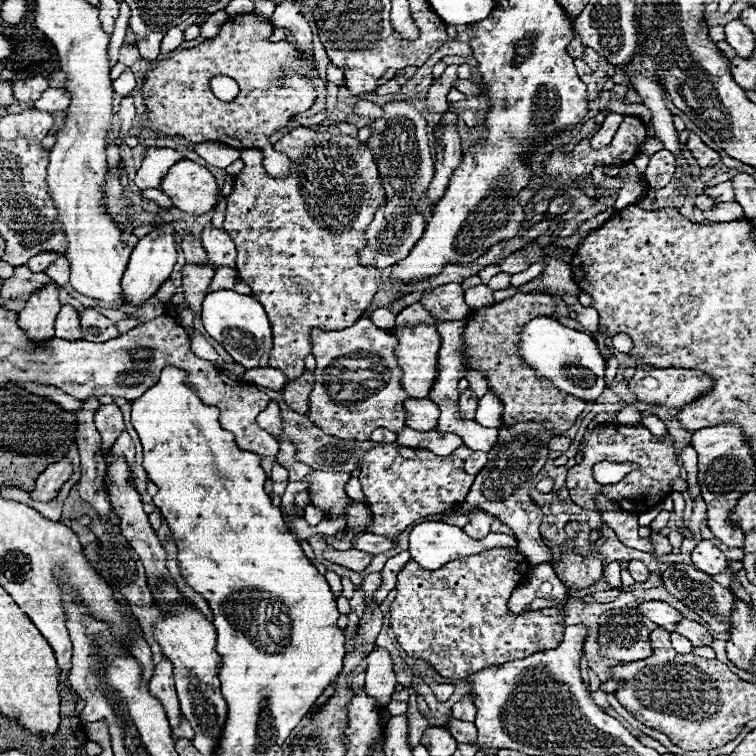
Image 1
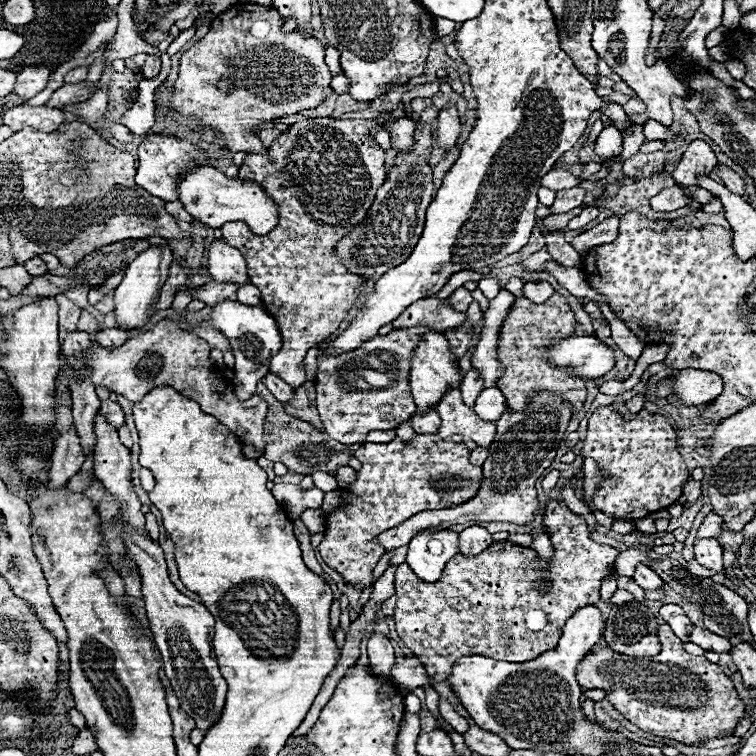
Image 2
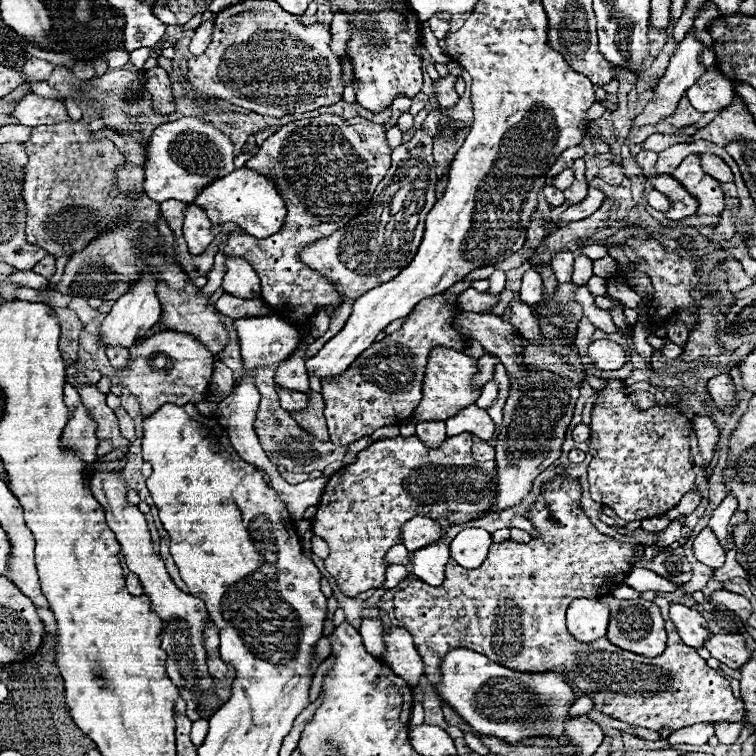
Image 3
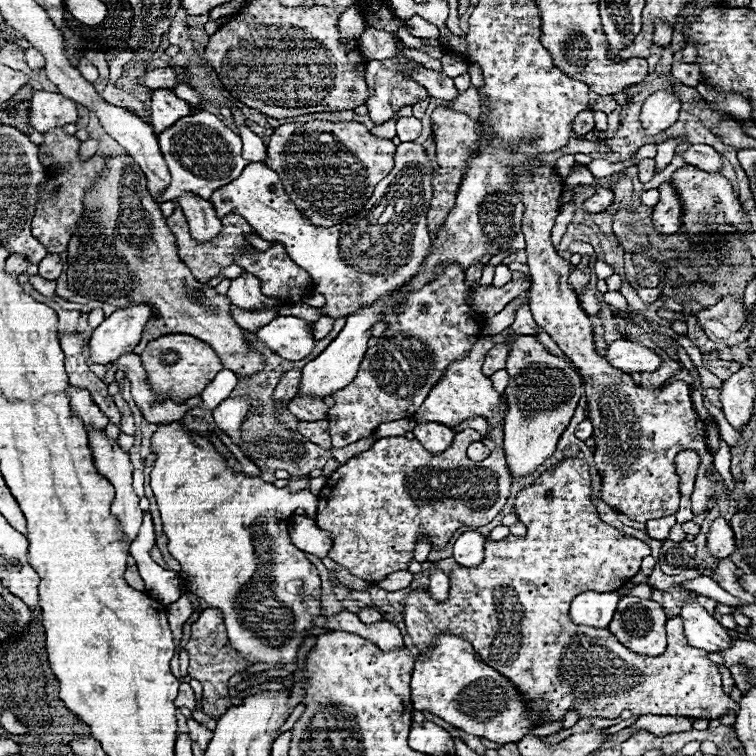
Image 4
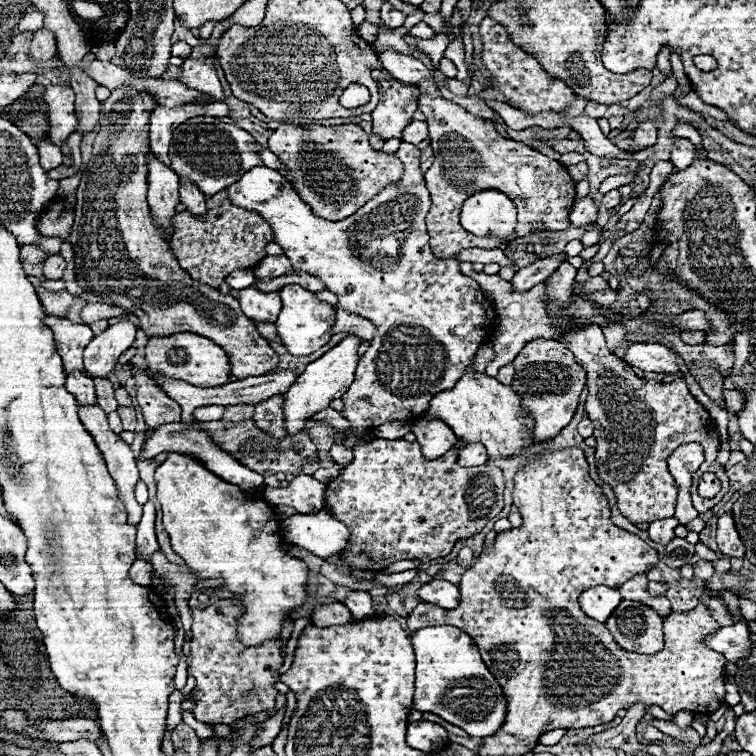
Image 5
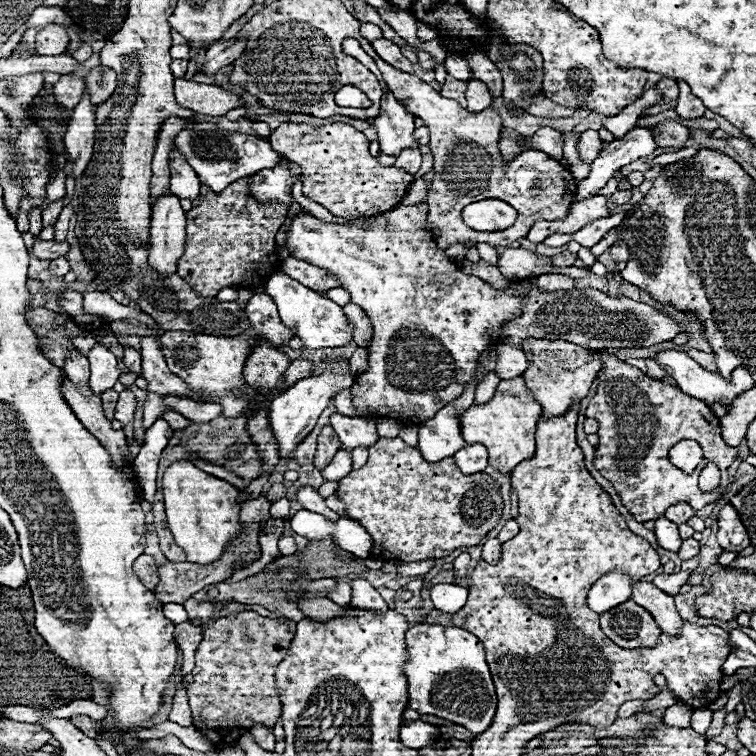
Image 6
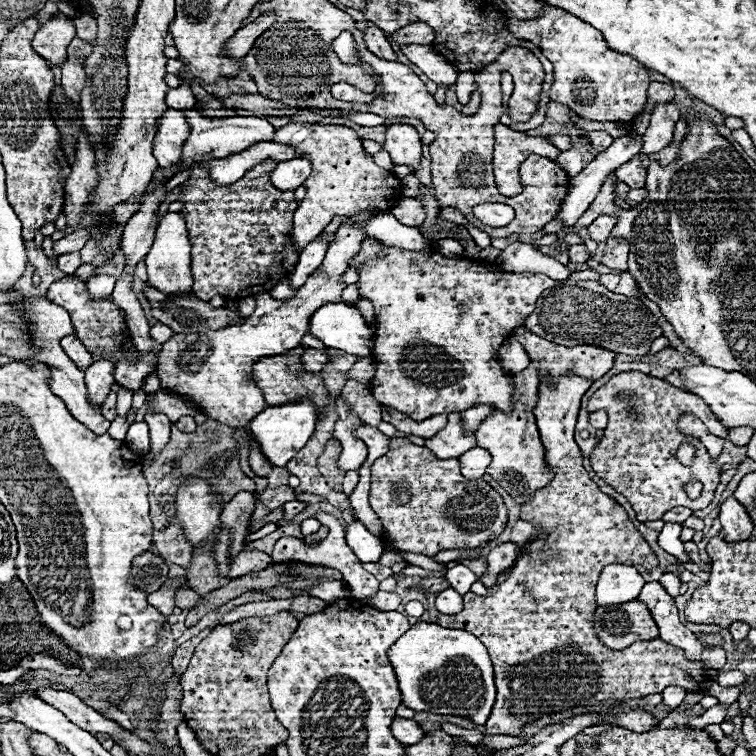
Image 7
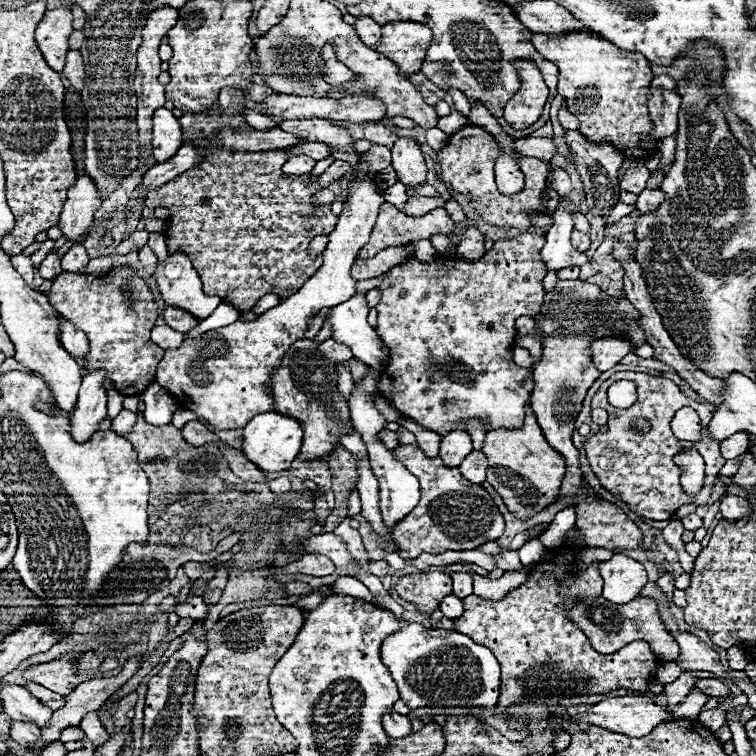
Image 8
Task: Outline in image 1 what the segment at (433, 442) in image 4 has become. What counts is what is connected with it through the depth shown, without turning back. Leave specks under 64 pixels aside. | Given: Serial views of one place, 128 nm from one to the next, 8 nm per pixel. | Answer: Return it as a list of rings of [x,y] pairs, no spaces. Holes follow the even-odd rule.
[[[406,398],[404,402],[406,408],[406,426],[418,432],[428,432],[434,430],[440,418],[438,406],[430,398]]]

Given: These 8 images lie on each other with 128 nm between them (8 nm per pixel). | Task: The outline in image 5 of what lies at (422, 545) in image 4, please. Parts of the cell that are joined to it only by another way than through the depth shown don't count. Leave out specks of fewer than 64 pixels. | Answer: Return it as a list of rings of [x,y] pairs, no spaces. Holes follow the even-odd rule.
[[[400,560],[391,564],[388,568],[384,569],[382,573],[384,574],[393,574],[400,573],[409,569],[417,569],[420,564],[417,561],[411,560]]]

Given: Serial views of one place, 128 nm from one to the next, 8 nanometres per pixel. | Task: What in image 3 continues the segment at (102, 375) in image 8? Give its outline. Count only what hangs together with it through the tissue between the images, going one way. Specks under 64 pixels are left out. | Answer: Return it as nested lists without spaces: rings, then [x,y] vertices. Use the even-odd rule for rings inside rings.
[[[144,270],[140,278],[134,282],[134,286],[130,286],[130,290],[116,300],[108,318],[102,322],[102,328],[100,328],[102,344],[130,348],[138,338],[142,338],[160,320],[160,312],[162,308],[156,296],[156,276],[152,274],[152,270]]]

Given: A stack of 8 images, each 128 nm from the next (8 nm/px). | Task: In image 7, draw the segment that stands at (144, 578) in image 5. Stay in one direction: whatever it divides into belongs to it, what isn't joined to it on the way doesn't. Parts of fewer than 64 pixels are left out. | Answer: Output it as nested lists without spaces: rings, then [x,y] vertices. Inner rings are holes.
[[[144,552],[140,556],[134,558],[134,566],[132,566],[132,582],[152,594],[156,592],[164,582],[168,580],[168,564],[164,562],[162,556],[154,554],[154,552]]]

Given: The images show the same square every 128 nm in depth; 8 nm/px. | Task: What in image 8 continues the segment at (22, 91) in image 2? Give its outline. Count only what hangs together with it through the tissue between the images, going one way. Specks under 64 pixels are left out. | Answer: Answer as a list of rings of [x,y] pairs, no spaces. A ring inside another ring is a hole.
[[[64,6],[46,12],[36,28],[36,44],[48,66],[56,72],[64,70],[70,34],[72,34],[72,12]]]

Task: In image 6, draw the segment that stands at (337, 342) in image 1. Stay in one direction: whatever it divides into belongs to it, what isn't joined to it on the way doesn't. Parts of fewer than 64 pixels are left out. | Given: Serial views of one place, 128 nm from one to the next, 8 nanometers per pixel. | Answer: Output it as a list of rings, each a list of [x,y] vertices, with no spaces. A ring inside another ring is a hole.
[[[404,148],[402,152],[400,152],[400,156],[396,158],[396,166],[400,166],[400,168],[404,168],[406,172],[410,172],[410,174],[416,174],[418,172],[418,168],[420,168],[420,150],[418,148]],[[286,164],[286,166],[276,166],[270,170],[260,170],[258,174],[250,176],[248,182],[248,190],[250,196],[258,198],[258,202],[266,202],[266,200],[276,200],[276,202],[288,202],[288,206],[292,204],[292,184],[294,178],[300,174],[300,166],[296,164]],[[398,204],[390,210],[378,212],[370,218],[352,220],[348,224],[330,224],[314,218],[312,214],[298,210],[286,232],[286,248],[292,250],[292,258],[304,260],[312,266],[324,268],[334,274],[340,288],[350,292],[350,302],[358,304],[370,318],[374,336],[368,346],[368,368],[358,374],[350,394],[356,408],[356,416],[370,414],[376,418],[426,422],[448,402],[464,392],[468,380],[474,378],[478,358],[482,350],[498,344],[500,330],[506,320],[512,320],[522,312],[520,294],[532,286],[548,290],[572,290],[574,280],[562,274],[542,274],[530,280],[518,280],[516,286],[506,290],[492,290],[476,276],[466,276],[460,268],[436,248],[432,232],[424,228],[428,216],[428,204]]]

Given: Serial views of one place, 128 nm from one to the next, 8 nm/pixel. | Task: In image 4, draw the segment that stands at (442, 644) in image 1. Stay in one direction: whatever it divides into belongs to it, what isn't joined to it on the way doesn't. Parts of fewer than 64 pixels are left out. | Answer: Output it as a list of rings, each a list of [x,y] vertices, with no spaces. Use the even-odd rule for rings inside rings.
[[[568,458],[564,462],[560,462],[558,466],[550,468],[548,472],[540,474],[538,480],[520,490],[520,494],[516,496],[516,514],[520,518],[520,522],[528,528],[528,534],[526,538],[516,538],[516,536],[508,536],[500,542],[494,542],[494,540],[486,540],[486,546],[484,546],[484,560],[482,564],[478,564],[476,568],[462,568],[462,566],[454,566],[452,572],[450,572],[450,592],[448,592],[448,598],[444,602],[438,602],[430,596],[428,590],[412,590],[406,600],[404,600],[404,610],[402,610],[402,618],[406,622],[406,630],[414,642],[414,646],[418,648],[420,654],[426,654],[434,648],[434,638],[440,636],[440,634],[454,634],[454,636],[460,636],[464,640],[468,640],[474,650],[482,656],[482,660],[492,666],[494,670],[498,670],[502,676],[506,676],[510,682],[514,682],[514,686],[526,694],[526,698],[530,700],[530,706],[536,710],[536,712],[542,712],[542,718],[544,722],[552,722],[552,720],[562,720],[564,714],[568,710],[578,710],[580,712],[580,718],[590,718],[590,716],[598,716],[598,718],[618,718],[624,710],[630,710],[634,716],[644,716],[644,714],[654,714],[654,716],[686,716],[686,718],[704,718],[704,720],[714,720],[714,718],[720,718],[728,712],[734,712],[738,714],[740,710],[740,704],[734,702],[722,688],[722,676],[720,672],[716,670],[716,664],[712,660],[708,660],[708,652],[706,650],[698,650],[698,648],[692,648],[688,646],[686,642],[686,636],[682,632],[682,622],[678,616],[667,620],[665,629],[667,634],[667,648],[664,654],[656,656],[656,658],[650,658],[650,656],[642,656],[642,654],[634,654],[630,650],[626,650],[626,646],[622,646],[614,636],[586,636],[588,628],[586,626],[576,626],[570,622],[570,616],[568,616],[568,606],[570,602],[574,600],[574,596],[582,594],[586,591],[597,591],[600,593],[618,591],[638,570],[640,570],[640,562],[642,558],[650,556],[650,548],[642,542],[642,540],[636,540],[632,536],[624,536],[622,532],[618,532],[616,528],[604,524],[598,514],[596,514],[596,508],[590,500],[592,496],[592,488],[590,488],[590,474],[588,474],[588,464],[580,458]]]

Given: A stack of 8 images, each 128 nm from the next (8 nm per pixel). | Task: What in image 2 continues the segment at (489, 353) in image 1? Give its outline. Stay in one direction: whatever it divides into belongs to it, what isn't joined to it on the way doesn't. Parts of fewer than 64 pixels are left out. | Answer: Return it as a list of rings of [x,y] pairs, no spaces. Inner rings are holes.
[[[558,292],[542,304],[534,304],[526,296],[516,298],[516,302],[512,304],[508,316],[504,318],[504,322],[500,326],[500,334],[498,334],[498,362],[502,364],[502,376],[498,378],[496,384],[502,390],[502,394],[506,396],[510,410],[514,410],[514,412],[526,410],[530,398],[540,394],[542,390],[562,394],[562,398],[572,406],[572,414],[584,408],[584,402],[586,402],[584,380],[572,378],[568,370],[550,366],[544,358],[546,356],[544,338],[558,340],[564,336],[562,330],[568,330],[568,334],[572,336],[574,324],[576,324],[576,318],[570,310],[570,304]]]

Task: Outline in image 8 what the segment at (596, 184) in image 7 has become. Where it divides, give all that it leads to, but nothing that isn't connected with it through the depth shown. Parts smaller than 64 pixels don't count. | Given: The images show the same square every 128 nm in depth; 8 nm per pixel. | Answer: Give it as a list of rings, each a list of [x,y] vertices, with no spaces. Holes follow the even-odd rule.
[[[572,190],[568,194],[568,204],[560,202],[552,214],[554,224],[546,232],[546,244],[542,248],[542,262],[548,270],[562,270],[566,266],[582,266],[588,262],[586,256],[582,256],[572,244],[570,234],[574,230],[574,212],[580,212],[580,206],[584,202],[584,192]]]

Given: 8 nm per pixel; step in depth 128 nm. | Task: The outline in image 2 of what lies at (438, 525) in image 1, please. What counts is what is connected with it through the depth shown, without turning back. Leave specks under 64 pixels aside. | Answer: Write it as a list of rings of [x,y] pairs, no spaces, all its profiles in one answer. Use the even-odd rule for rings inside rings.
[[[438,530],[438,532],[418,532],[408,544],[408,566],[424,578],[426,582],[434,582],[440,578],[446,562],[456,556],[460,544],[458,532]]]

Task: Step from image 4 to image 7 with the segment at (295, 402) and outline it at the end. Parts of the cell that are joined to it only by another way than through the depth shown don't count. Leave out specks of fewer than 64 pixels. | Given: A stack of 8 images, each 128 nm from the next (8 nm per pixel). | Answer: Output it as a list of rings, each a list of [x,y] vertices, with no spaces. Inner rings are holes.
[[[360,424],[358,428],[352,430],[352,434],[368,446],[368,458],[366,460],[374,462],[376,458],[380,458],[382,454],[388,452],[388,436],[384,436],[376,426]]]

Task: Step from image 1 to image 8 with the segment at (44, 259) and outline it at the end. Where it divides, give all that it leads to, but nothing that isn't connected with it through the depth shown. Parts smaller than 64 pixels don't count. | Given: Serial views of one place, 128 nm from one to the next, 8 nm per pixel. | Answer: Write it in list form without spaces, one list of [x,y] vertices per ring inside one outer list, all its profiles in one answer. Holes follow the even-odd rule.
[[[72,246],[64,256],[62,256],[62,270],[64,272],[84,272],[88,264],[88,256],[84,246]]]

